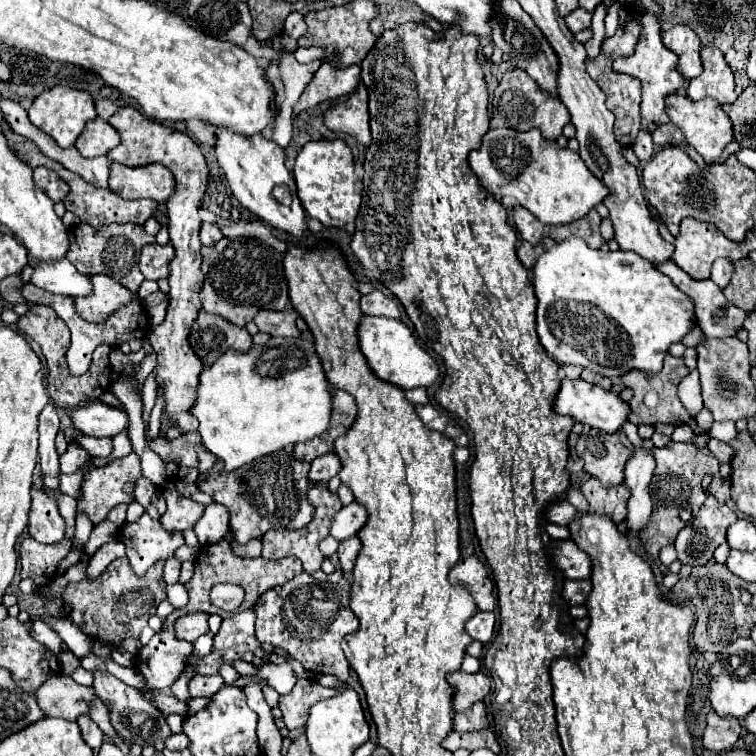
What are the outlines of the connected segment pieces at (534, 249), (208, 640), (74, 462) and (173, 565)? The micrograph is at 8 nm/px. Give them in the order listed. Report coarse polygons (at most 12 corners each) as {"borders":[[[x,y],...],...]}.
{"borders":[[[521,241],[517,257],[527,269],[533,269],[543,245]],[[205,633],[195,641],[193,655],[201,657],[211,651],[213,633]],[[75,443],[59,457],[61,473],[75,473],[89,453]],[[175,557],[165,561],[163,579],[177,583],[181,561]]]}

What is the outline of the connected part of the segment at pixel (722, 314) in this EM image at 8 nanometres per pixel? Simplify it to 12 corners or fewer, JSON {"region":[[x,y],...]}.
{"region":[[673,259],[657,269],[697,301],[709,337],[731,337],[745,311],[711,281],[691,279]]}

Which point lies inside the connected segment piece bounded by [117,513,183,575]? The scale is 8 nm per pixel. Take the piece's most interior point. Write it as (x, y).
(147, 541)

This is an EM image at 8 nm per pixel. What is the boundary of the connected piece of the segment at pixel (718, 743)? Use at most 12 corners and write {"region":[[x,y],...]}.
{"region":[[707,715],[703,747],[729,751],[741,737],[733,717]]}

